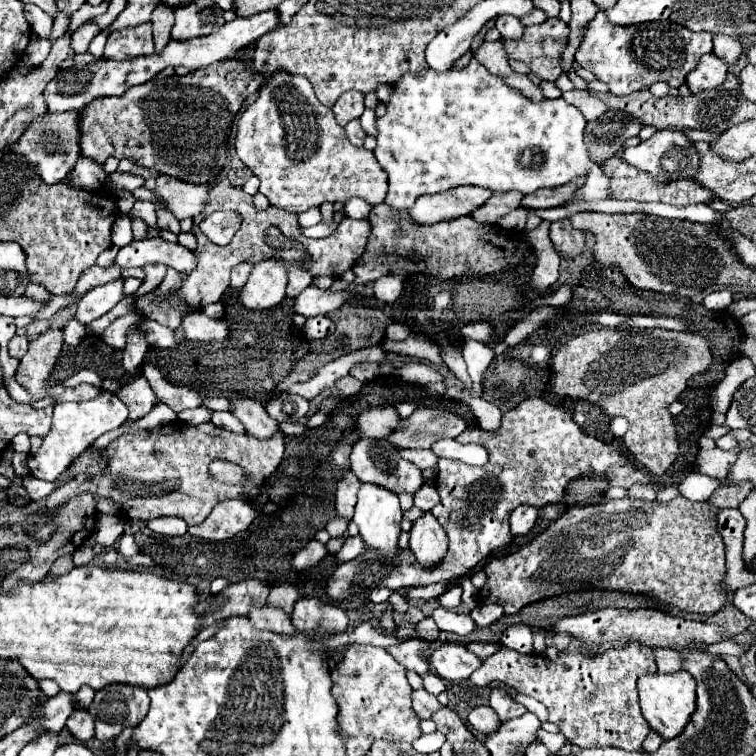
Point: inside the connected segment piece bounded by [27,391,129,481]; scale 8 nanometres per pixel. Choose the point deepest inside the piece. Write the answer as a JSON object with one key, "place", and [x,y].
{"place":[75,426]}

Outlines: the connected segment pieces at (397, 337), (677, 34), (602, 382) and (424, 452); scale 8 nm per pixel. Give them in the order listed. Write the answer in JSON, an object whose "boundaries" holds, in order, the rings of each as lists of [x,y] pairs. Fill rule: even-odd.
{"boundaries":[[[[391,323],[391,325],[387,327],[387,331],[385,331],[385,337],[393,339],[393,341],[403,341],[403,339],[407,339],[409,335],[411,335],[411,331],[409,331],[409,327],[403,325],[403,323]]],[[[599,11],[583,29],[583,41],[575,53],[575,61],[603,81],[609,87],[609,93],[627,95],[631,91],[649,89],[657,81],[665,81],[671,87],[681,87],[687,73],[693,71],[699,59],[711,51],[713,43],[711,33],[707,31],[695,33],[669,21],[615,27],[613,23],[607,23],[603,11]]],[[[602,327],[569,339],[555,353],[551,369],[557,373],[557,395],[597,403],[609,417],[627,417],[629,431],[623,437],[627,449],[651,473],[661,475],[677,455],[677,435],[667,405],[687,389],[689,377],[705,373],[711,363],[711,345],[699,333],[667,329],[619,331]]],[[[401,449],[401,455],[421,469],[431,469],[437,465],[437,455],[431,449]]]]}

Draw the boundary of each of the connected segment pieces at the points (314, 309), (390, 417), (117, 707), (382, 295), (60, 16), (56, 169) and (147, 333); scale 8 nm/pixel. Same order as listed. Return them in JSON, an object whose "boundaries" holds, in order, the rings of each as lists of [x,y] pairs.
{"boundaries":[[[[307,287],[297,299],[293,299],[293,309],[305,317],[323,315],[329,311],[337,311],[345,301],[355,299],[355,291],[331,291],[319,287]]],[[[377,407],[377,409],[369,409],[359,415],[357,429],[365,437],[385,439],[393,431],[401,429],[401,423],[403,423],[403,417],[399,417],[395,407]]],[[[111,683],[95,691],[93,703],[87,711],[95,719],[95,737],[99,741],[115,739],[123,727],[141,723],[147,715],[149,695],[145,687]]],[[[385,275],[375,281],[375,297],[383,303],[393,303],[403,291],[401,275]]],[[[57,11],[53,21],[55,21],[55,23],[53,23],[53,35],[55,35],[55,39],[59,39],[59,37],[61,37],[61,33],[65,35],[65,31],[67,31],[67,25],[69,25],[69,15],[65,15],[63,11]]],[[[79,111],[45,113],[45,117],[31,123],[31,127],[27,127],[27,131],[23,131],[21,139],[13,145],[15,153],[23,153],[27,157],[27,161],[37,165],[41,179],[49,185],[63,179],[75,167],[75,161],[81,155],[79,145],[77,145],[77,139],[79,139],[77,117],[79,117]]],[[[149,319],[143,323],[143,337],[151,347],[157,347],[157,349],[167,349],[167,347],[179,345],[175,341],[175,331],[171,331],[169,327],[163,327],[157,321],[149,321]]]]}

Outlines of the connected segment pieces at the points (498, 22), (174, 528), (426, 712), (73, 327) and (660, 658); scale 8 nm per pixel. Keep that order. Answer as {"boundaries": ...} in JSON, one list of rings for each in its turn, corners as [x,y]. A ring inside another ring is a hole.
{"boundaries":[[[[501,15],[495,19],[495,27],[499,29],[503,39],[519,39],[523,35],[523,25],[513,15]]],[[[179,517],[151,519],[147,523],[147,527],[155,533],[161,533],[161,535],[185,535],[187,533],[187,523],[183,523],[183,519],[179,519]]],[[[425,689],[413,691],[413,709],[421,719],[429,719],[435,711],[439,711],[443,705],[437,701],[435,695],[427,693]]],[[[75,317],[67,319],[67,323],[61,331],[63,331],[63,339],[65,339],[67,345],[79,345],[81,339],[85,337],[85,327],[79,325],[79,321]]],[[[653,649],[655,661],[657,661],[657,671],[661,673],[671,673],[677,669],[683,669],[683,655],[675,649]]]]}

